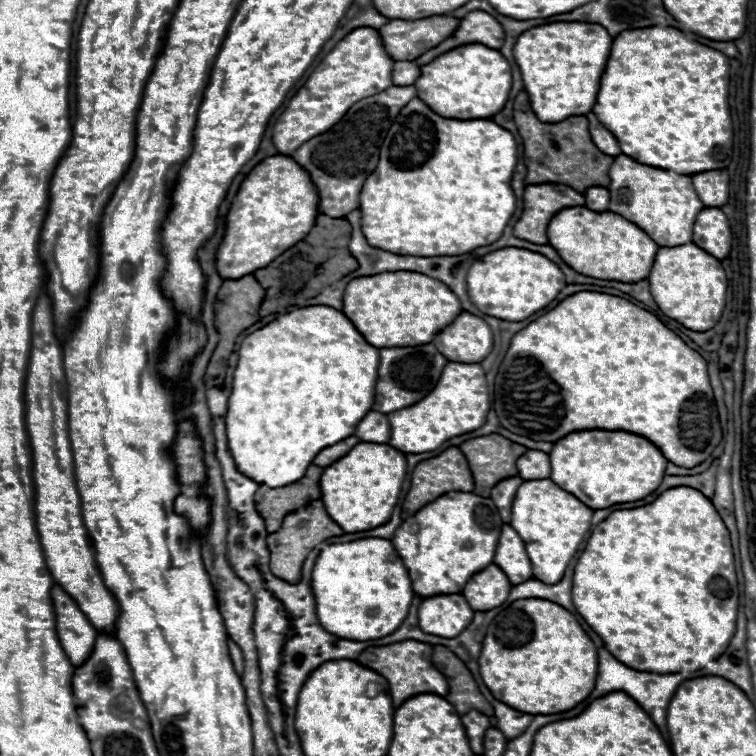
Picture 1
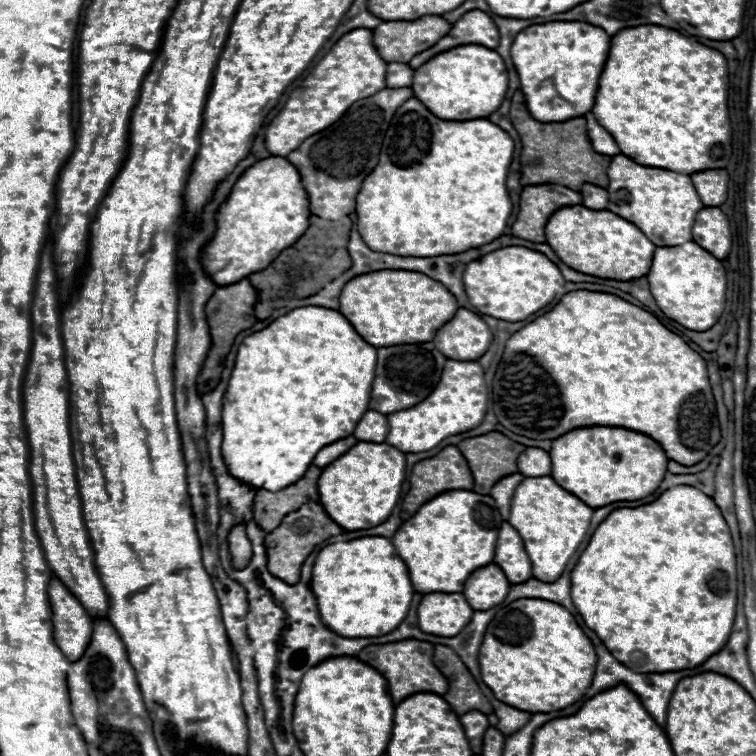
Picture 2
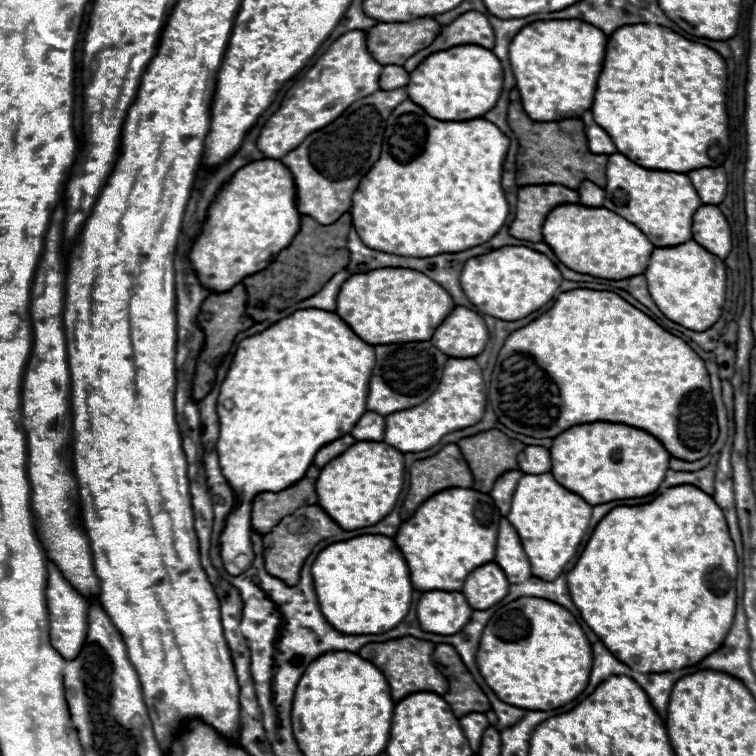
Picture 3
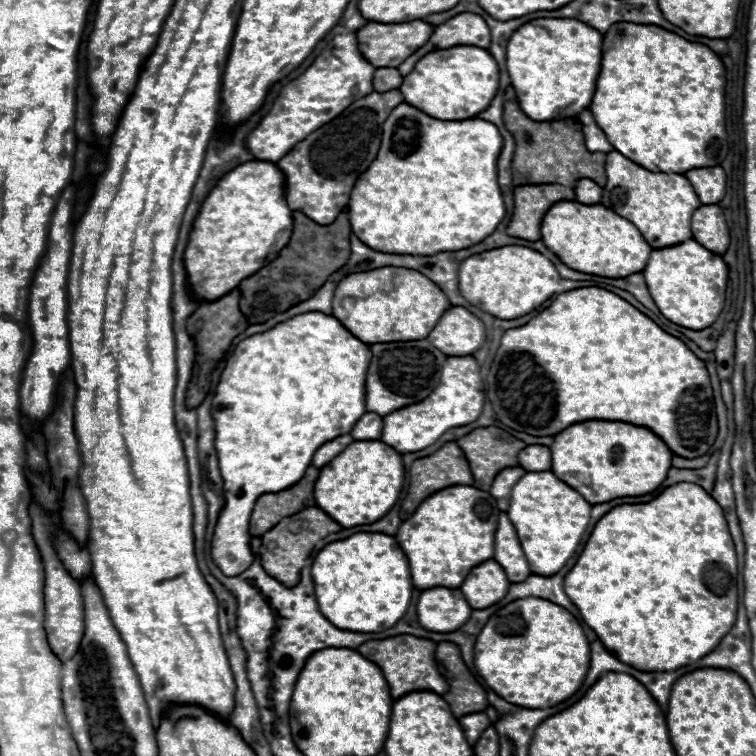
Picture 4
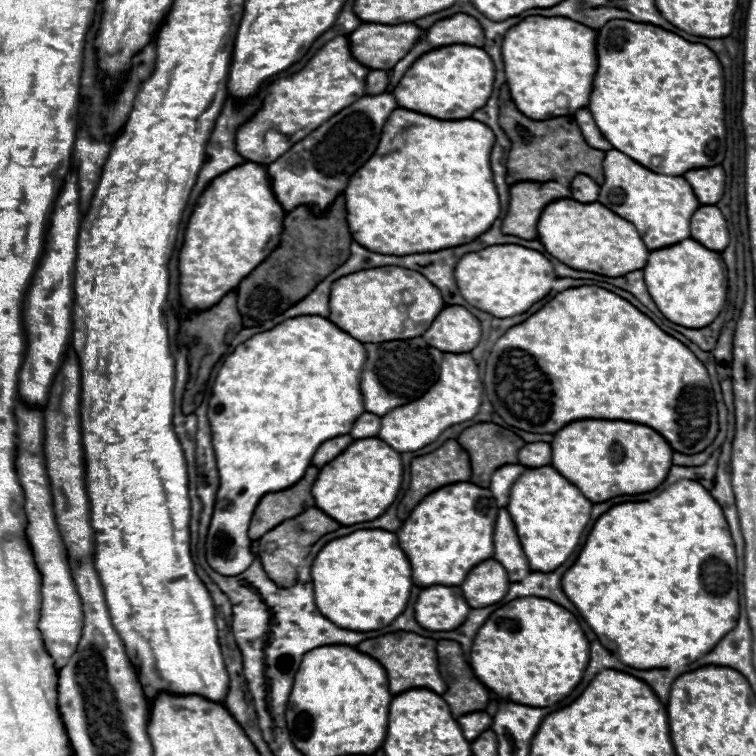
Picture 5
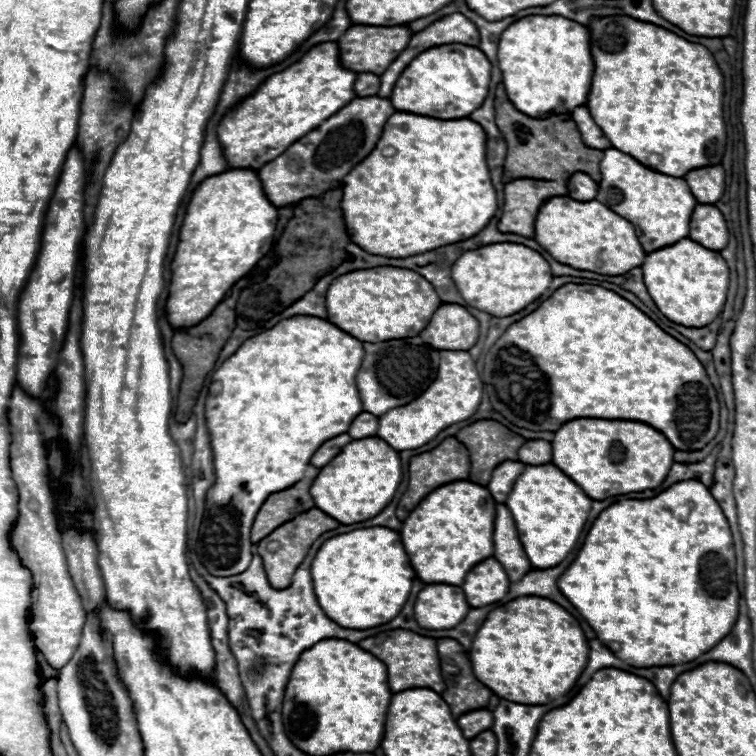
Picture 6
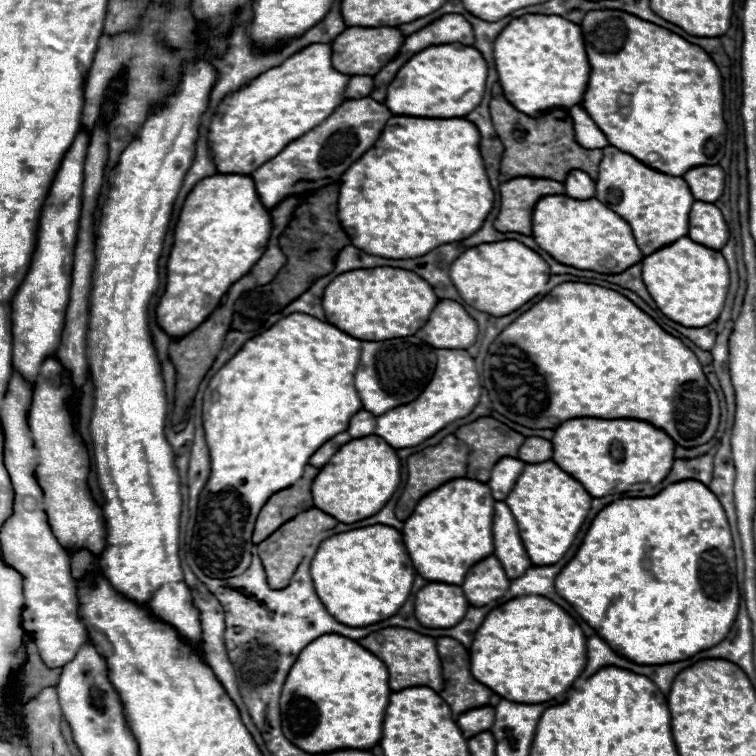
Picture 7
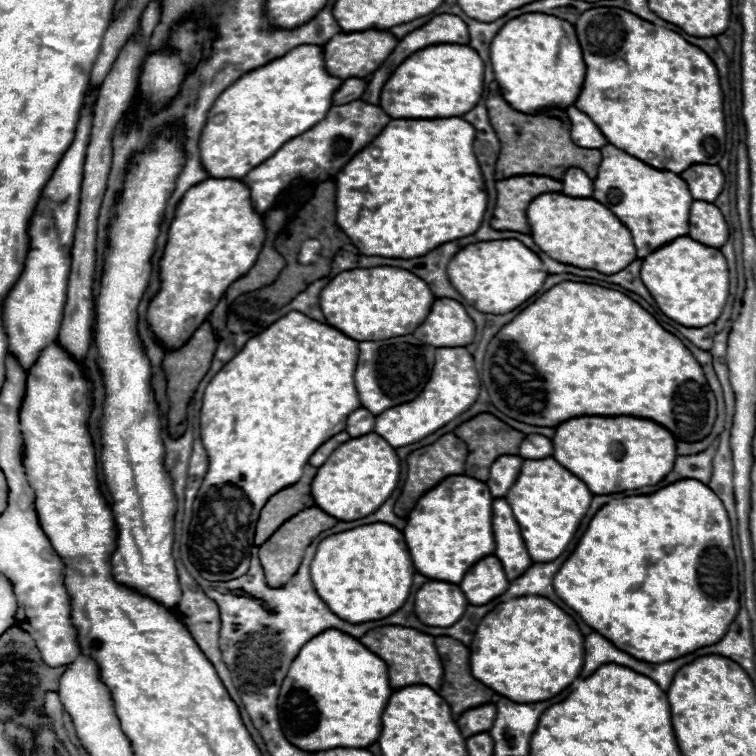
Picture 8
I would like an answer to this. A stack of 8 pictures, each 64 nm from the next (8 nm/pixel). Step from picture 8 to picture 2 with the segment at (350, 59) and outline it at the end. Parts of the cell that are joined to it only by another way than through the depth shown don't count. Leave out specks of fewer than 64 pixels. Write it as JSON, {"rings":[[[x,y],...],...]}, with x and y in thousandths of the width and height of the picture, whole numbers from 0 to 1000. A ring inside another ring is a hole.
{"rings":[[[582,21],[550,29],[505,29],[495,42],[495,61],[511,82],[542,82],[550,71],[574,61],[598,37]]]}

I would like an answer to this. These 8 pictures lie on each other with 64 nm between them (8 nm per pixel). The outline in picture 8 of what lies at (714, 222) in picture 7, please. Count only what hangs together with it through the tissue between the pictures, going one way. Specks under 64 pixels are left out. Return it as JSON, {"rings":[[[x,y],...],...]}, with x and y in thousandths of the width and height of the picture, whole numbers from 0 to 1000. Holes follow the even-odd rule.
{"rings":[[[921,265],[913,278],[913,315],[942,328],[952,328],[963,317],[963,299],[955,280],[937,267]]]}

